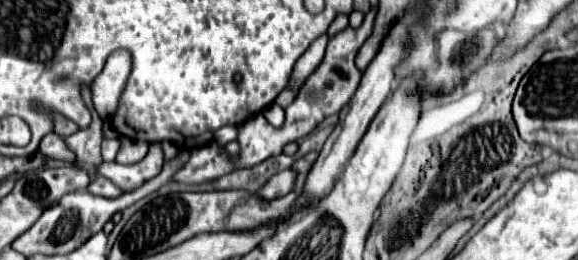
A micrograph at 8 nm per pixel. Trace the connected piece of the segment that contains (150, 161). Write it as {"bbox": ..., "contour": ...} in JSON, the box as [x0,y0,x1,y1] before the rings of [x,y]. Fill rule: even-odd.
{"bbox":[98,143,164,191],"contour":[[[152,143],[148,155],[132,165],[122,165],[122,163],[102,163],[98,173],[108,177],[110,181],[114,181],[120,189],[124,191],[132,191],[136,187],[140,187],[142,183],[146,183],[148,179],[152,179],[154,175],[158,175],[162,171],[164,165],[164,155],[160,149],[160,143]]]}

